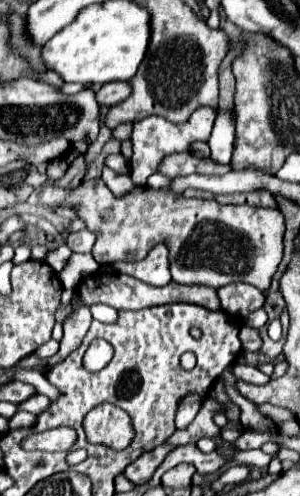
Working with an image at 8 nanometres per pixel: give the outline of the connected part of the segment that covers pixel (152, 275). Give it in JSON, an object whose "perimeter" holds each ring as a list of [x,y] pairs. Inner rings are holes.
{"perimeter":[[[164,242],[156,244],[144,260],[138,262],[112,262],[108,264],[112,270],[134,276],[152,286],[166,286],[170,276],[170,262],[168,262],[168,246]]]}

